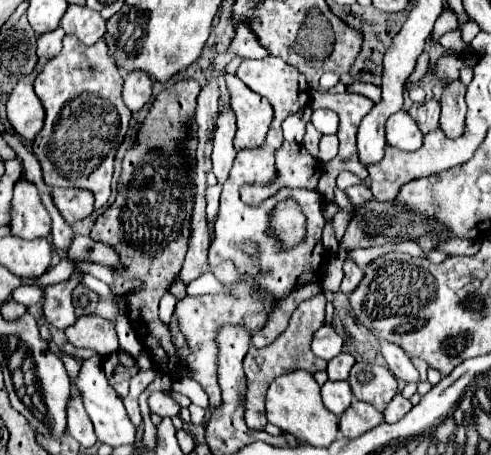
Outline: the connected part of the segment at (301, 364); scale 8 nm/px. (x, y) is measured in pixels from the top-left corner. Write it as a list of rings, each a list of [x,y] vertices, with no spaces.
[[[318,293],[316,297],[304,301],[298,305],[298,309],[294,311],[292,319],[290,319],[290,325],[288,329],[268,347],[264,349],[256,349],[256,347],[250,347],[248,355],[244,357],[244,371],[246,371],[246,379],[248,379],[248,393],[246,393],[246,425],[250,429],[256,429],[256,431],[262,431],[266,427],[266,391],[268,391],[268,385],[288,373],[288,371],[296,371],[296,369],[304,369],[308,373],[316,373],[316,371],[324,371],[326,369],[326,361],[316,357],[310,349],[310,341],[312,341],[312,335],[314,331],[324,323],[324,307],[326,307],[326,297],[324,293]]]

